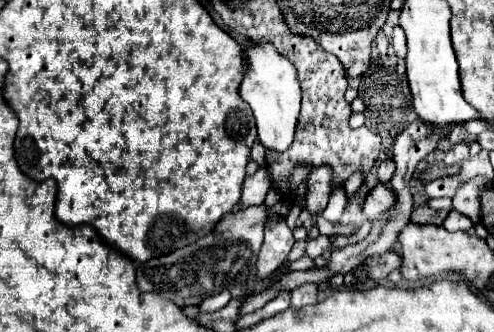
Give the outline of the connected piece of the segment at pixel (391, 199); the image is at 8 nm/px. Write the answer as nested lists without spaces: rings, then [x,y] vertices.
[[[377,184],[377,186],[369,192],[369,196],[367,196],[367,200],[365,200],[365,204],[363,204],[363,212],[367,214],[367,218],[369,218],[371,222],[379,222],[395,204],[397,204],[395,194],[393,194],[387,186]]]

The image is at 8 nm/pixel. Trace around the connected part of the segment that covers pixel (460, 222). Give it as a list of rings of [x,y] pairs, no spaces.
[[[451,210],[449,212],[449,216],[445,218],[445,222],[443,222],[443,228],[447,228],[447,230],[471,230],[473,228],[473,222],[465,216],[465,214],[459,214],[457,210]]]

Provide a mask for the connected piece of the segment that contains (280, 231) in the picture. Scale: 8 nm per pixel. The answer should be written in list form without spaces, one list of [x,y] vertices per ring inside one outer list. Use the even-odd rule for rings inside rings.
[[[285,222],[265,224],[265,240],[257,256],[257,276],[271,276],[289,256],[293,248],[293,232]]]

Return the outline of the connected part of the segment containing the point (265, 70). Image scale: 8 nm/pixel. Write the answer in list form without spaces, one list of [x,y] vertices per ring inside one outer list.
[[[249,40],[247,46],[243,46],[243,64],[245,74],[239,86],[239,94],[243,102],[247,102],[253,110],[253,116],[257,120],[257,138],[261,144],[269,150],[283,152],[291,146],[293,134],[299,122],[299,110],[301,110],[301,86],[299,76],[283,54],[277,52],[277,48],[271,42],[255,42]]]

